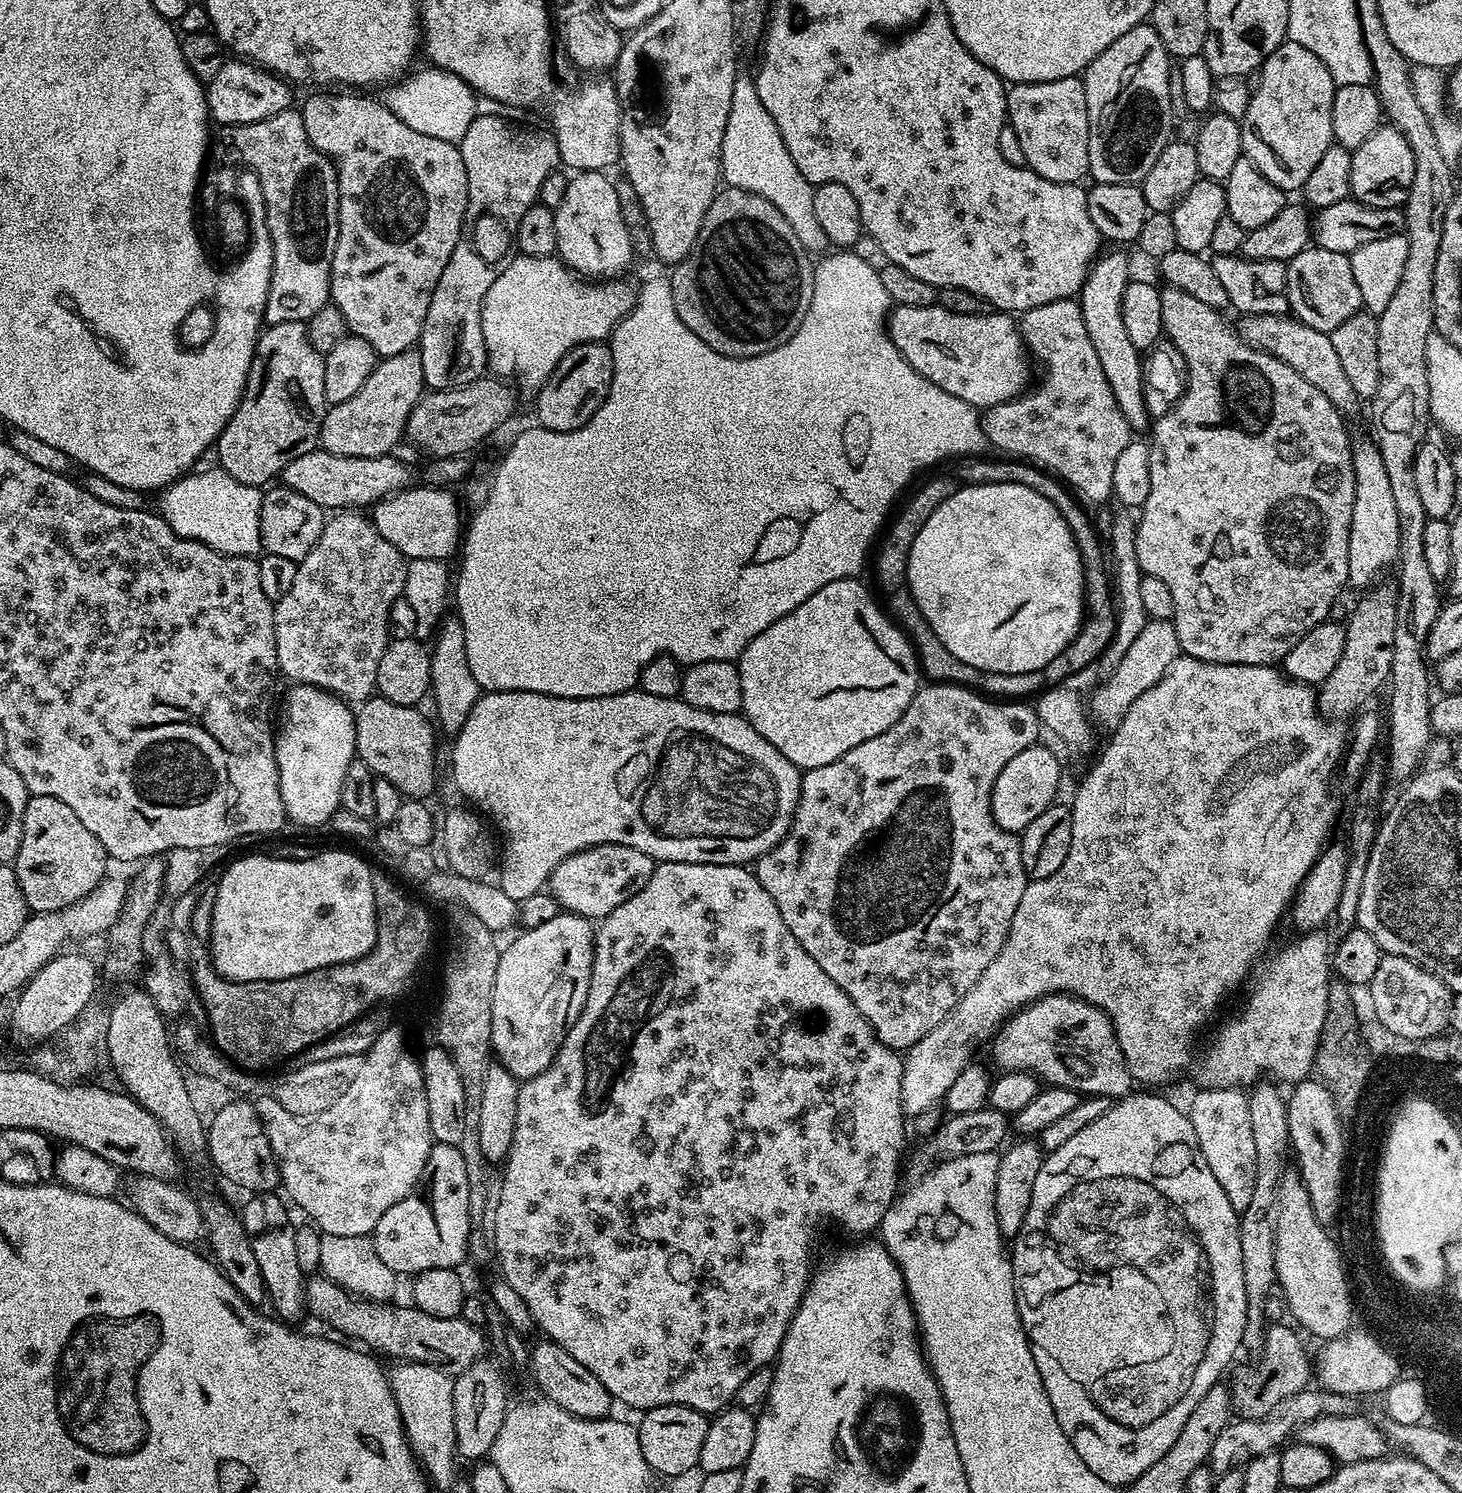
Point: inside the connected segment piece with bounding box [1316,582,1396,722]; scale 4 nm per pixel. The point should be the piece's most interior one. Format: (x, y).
(1366, 664)

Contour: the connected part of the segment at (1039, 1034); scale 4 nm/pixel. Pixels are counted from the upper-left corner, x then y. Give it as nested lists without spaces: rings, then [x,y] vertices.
[[[1056,992],[1053,996],[1044,996],[1040,1000],[1035,1000],[1033,1004],[1028,1004],[1021,1008],[1019,1012],[1013,1012],[1004,1021],[999,1032],[992,1037],[990,1049],[992,1048],[992,1060],[1004,1072],[1030,1072],[1037,1080],[1053,1088],[1065,1088],[1083,1094],[1085,1097],[1106,1096],[1109,1098],[1123,1098],[1133,1091],[1134,1081],[1130,1070],[1126,1066],[1126,1058],[1122,1054],[1122,1046],[1118,1046],[1118,1038],[1110,1018],[1098,1006],[1094,1006],[1085,1000],[1079,1000],[1077,996],[1070,996],[1063,992]]]

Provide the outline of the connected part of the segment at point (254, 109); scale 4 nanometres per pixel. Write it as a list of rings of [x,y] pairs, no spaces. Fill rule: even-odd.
[[[228,58],[225,59],[222,70],[218,70],[218,74],[214,74],[214,78],[207,81],[208,114],[215,123],[217,120],[217,125],[225,128],[250,122],[262,122],[262,118],[270,118],[279,112],[287,112],[293,107],[292,88],[293,85],[289,81],[274,72],[267,71],[243,58]]]

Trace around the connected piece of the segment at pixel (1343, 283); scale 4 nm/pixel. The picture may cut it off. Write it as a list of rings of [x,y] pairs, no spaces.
[[[1315,246],[1304,248],[1297,256],[1286,264],[1286,298],[1291,315],[1306,326],[1314,326],[1314,330],[1332,333],[1346,318],[1364,308],[1362,294],[1358,291],[1358,281],[1354,279],[1351,255],[1334,250],[1322,250]]]

